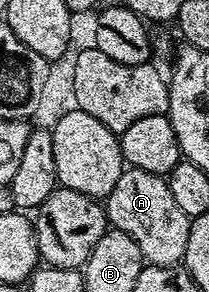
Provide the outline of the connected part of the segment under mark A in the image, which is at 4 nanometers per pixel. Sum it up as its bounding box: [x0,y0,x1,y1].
[106,168,192,266]

